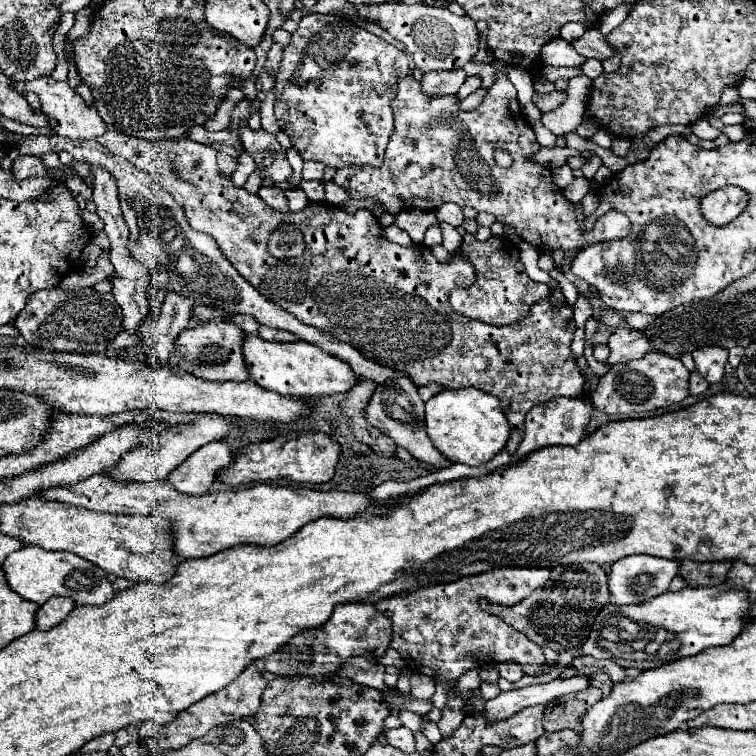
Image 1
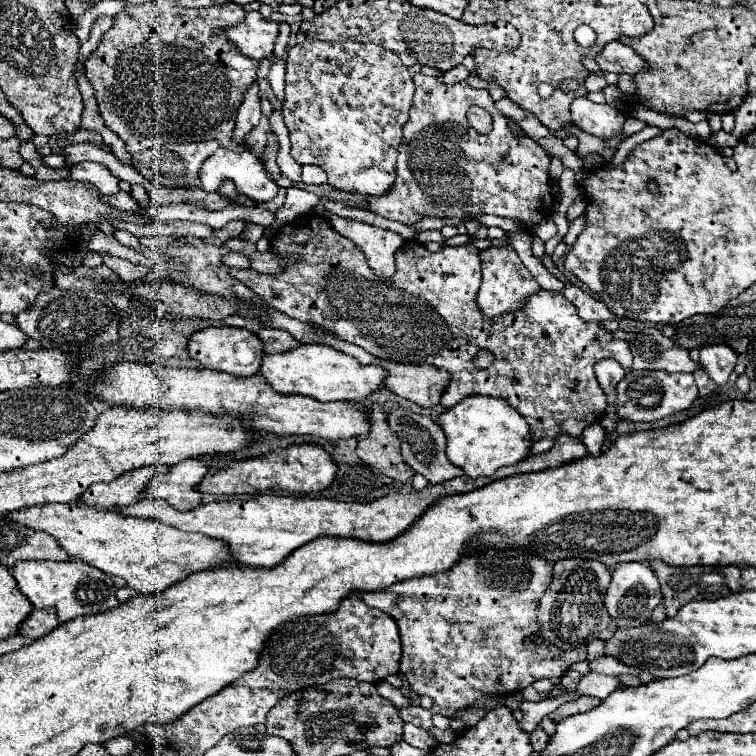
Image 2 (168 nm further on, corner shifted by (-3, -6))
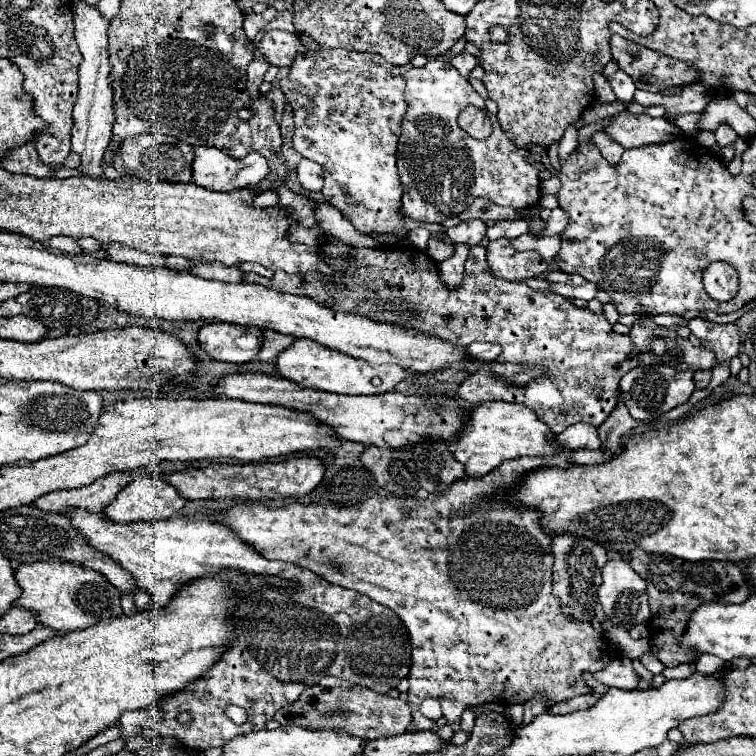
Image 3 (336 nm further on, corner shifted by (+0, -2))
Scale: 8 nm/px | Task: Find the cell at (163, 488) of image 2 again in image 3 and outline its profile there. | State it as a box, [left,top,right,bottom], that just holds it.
[104,475,184,523]

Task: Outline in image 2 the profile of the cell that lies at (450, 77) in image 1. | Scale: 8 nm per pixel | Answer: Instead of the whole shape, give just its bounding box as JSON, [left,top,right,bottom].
[437,65,469,85]

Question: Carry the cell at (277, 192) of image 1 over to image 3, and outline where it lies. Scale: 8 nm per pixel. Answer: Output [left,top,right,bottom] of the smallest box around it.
[192,147,268,191]

